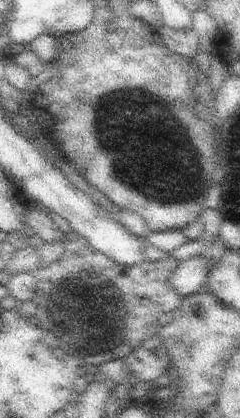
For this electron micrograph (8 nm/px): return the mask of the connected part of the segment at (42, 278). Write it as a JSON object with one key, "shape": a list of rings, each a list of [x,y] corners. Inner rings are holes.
{"shape":[[[83,236],[69,240],[59,261],[34,272],[38,283],[33,300],[36,314],[34,320],[43,330],[55,335],[57,347],[63,349],[67,355],[81,357],[87,367],[100,366],[113,359],[125,359],[163,327],[159,323],[161,315],[175,311],[185,301],[185,297],[181,297],[169,285],[171,273],[179,269],[177,265],[179,261],[173,255],[165,260],[151,262],[145,259],[144,263],[137,265],[121,265],[97,251]]]}

